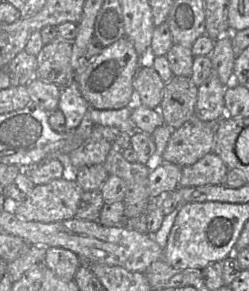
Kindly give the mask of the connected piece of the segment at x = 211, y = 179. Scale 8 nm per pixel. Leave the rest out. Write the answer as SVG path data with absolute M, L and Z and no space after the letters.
M209 153L196 163L182 167L180 187L222 185L229 169L215 153Z

